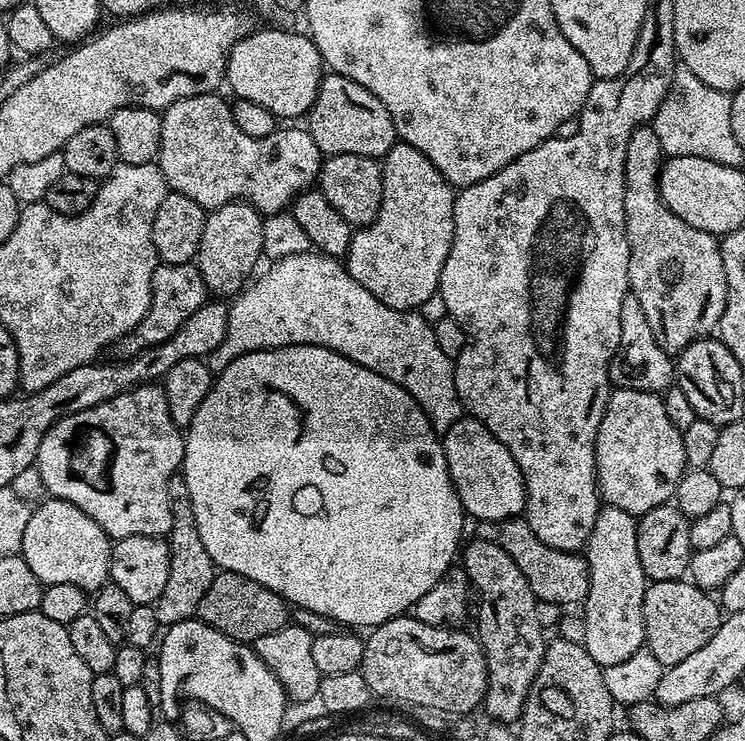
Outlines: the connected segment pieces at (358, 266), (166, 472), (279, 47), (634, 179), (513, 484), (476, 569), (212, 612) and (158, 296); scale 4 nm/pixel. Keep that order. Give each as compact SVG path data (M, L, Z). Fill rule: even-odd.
M397 142L383 156L383 184L381 186L380 211L367 227L353 231L348 247L346 267L354 282L366 286L378 302L399 312L420 310L428 298L435 295L440 287L442 266L448 257L454 234L452 201L454 192L446 183L444 175L414 146Z
M155 383L141 384L135 388L129 388L127 392L119 392L114 398L110 398L98 406L90 406L81 412L72 412L58 420L54 426L50 426L47 434L42 438L42 446L38 446L34 467L38 470L38 474L42 474L44 490L49 497L70 502L74 506L78 506L78 510L82 510L82 514L90 514L90 518L94 518L94 522L98 522L98 526L102 526L102 530L113 541L131 536L164 538L167 537L172 525L172 503L168 497L168 483L172 476L181 471L184 463L184 438L185 433L174 422L174 418L170 418L163 387L157 386Z
M264 28L253 30L244 36L232 47L228 54L228 67L226 69L227 87L232 87L233 97L249 100L266 110L270 110L272 115L292 122L295 116L307 117L319 94L322 77L326 72L324 60L320 57L320 51L316 48L316 43L312 41L311 35L303 34L299 36L296 32L283 32L280 28Z
M651 130L630 134L624 163L624 229L630 253L628 286L642 306L658 346L678 354L695 340L703 340L719 329L728 301L728 283L720 240L682 222L661 198L658 177L664 159L658 134Z
M461 418L447 425L442 443L450 470L452 485L465 513L476 520L503 522L519 517L524 512L524 479L518 470L518 462L510 458L510 450L486 430L481 420Z
M472 540L463 545L462 567L471 587L480 595L480 613L476 616L475 635L480 641L480 648L486 658L488 667L488 689L484 695L483 711L492 715L491 719L496 722L519 721L524 703L528 697L530 686L542 666L542 658L546 647L546 635L540 629L540 612L534 590L530 590L530 582L522 578L522 570L514 566L514 558L502 550L502 546L495 540Z
M217 571L210 582L210 590L202 594L202 602L198 602L196 616L203 624L226 634L231 640L255 642L262 634L274 634L274 630L282 630L290 622L290 605L274 590L246 578L242 574Z
M157 263L152 275L150 306L146 310L142 322L138 322L136 330L123 337L122 345L124 344L127 351L125 353L135 354L141 352L143 348L158 346L169 340L180 329L182 322L186 322L186 318L190 318L190 314L194 314L194 310L198 310L206 303L204 295L206 295L204 279L200 271L196 269L195 263Z

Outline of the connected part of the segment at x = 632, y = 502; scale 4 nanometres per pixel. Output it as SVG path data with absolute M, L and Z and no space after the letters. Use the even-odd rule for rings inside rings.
M615 389L608 397L608 405L596 435L596 485L600 488L603 503L639 518L675 497L676 487L685 471L684 438L674 422L666 418L663 399L655 392Z

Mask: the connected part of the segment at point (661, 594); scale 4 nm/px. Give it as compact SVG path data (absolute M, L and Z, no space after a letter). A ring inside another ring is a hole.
M691 579L653 580L644 589L644 642L646 651L654 654L664 668L690 658L714 638L722 619L722 608L707 591L693 584Z

